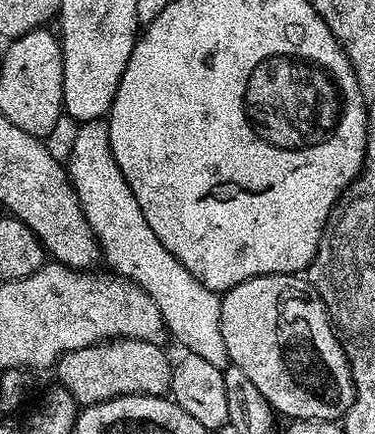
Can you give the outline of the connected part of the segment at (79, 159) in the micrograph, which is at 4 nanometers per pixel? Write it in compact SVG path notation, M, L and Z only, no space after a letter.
M101 119L98 121L86 121L79 126L77 134L74 138L73 150L66 160L66 168L68 170L68 178L72 180L72 185L76 189L76 194L80 200L80 206L84 212L84 217L90 223L90 227L94 231L94 235L100 244L100 252L103 260L108 261L107 268L115 271L119 276L127 277L136 285L140 285L150 295L150 299L154 299L154 303L158 307L158 311L162 311L162 319L164 320L164 328L173 337L178 344L181 345L181 350L198 355L198 359L207 359L211 365L219 369L227 370L230 362L228 360L228 352L226 351L226 343L222 339L222 319L220 318L220 299L221 294L215 293L214 290L208 289L194 275L190 275L190 271L186 271L186 267L182 267L182 263L178 263L178 259L174 259L174 255L170 255L170 251L166 251L166 247L162 247L162 243L158 239L158 235L154 235L154 231L150 227L150 223L146 223L146 215L142 215L142 207L138 207L138 199L134 199L134 191L130 191L130 187L126 183L126 179L122 175L122 171L118 167L118 163L114 159L114 155L110 151L110 139L108 138L108 123L107 120Z

